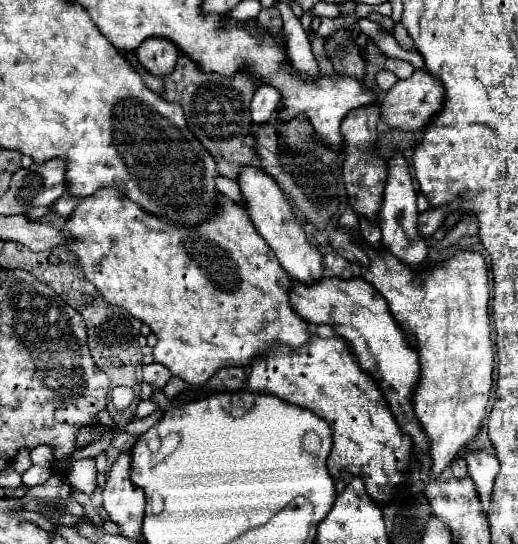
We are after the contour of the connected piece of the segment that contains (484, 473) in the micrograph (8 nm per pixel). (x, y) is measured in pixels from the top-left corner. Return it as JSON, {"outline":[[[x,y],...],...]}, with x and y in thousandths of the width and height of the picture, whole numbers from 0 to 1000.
{"outline":[[[902,827],[898,846],[902,846],[902,864],[905,864],[905,871],[921,893],[932,938],[940,945],[944,926],[948,926],[952,886],[956,886],[956,875],[963,868],[963,846],[952,835],[932,831],[932,827]]]}

